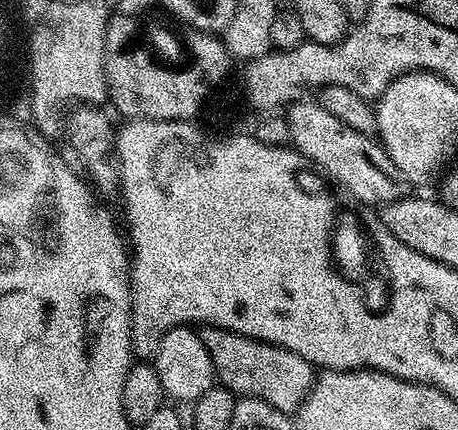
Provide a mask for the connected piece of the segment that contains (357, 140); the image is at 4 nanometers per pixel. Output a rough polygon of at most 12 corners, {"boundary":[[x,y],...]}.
{"boundary":[[310,98],[289,105],[290,144],[362,206],[412,185],[374,136]]}

